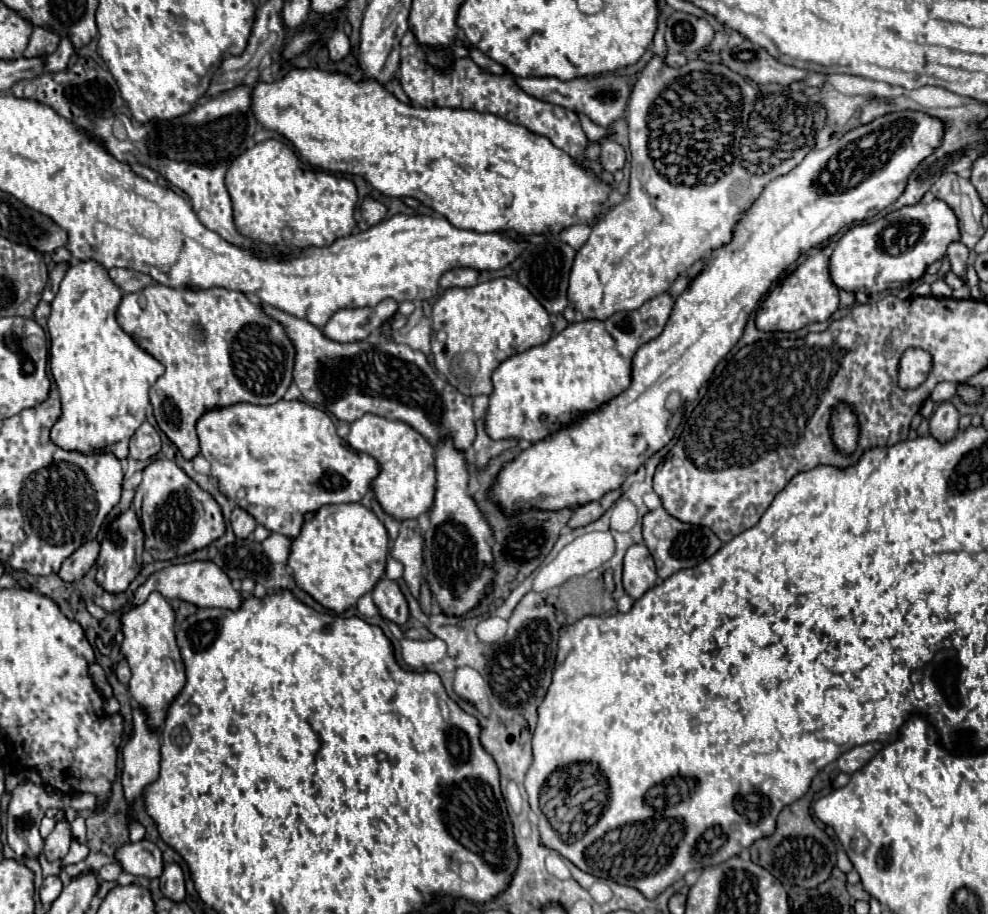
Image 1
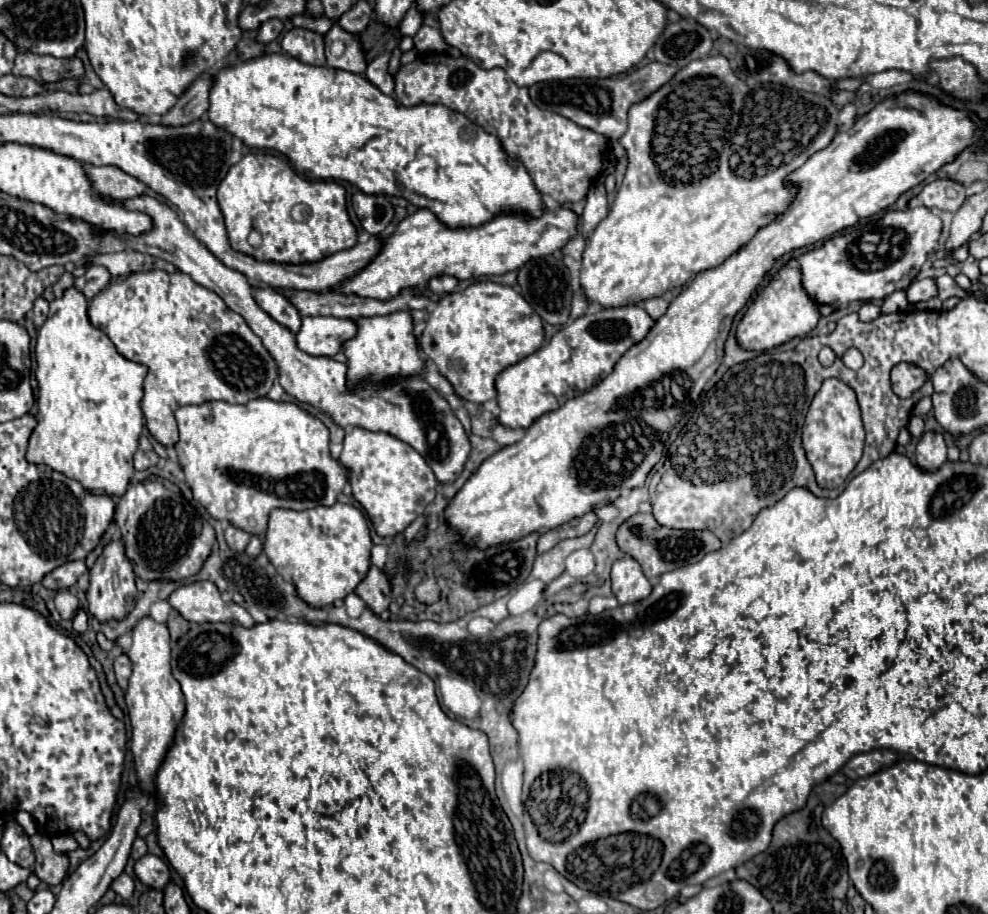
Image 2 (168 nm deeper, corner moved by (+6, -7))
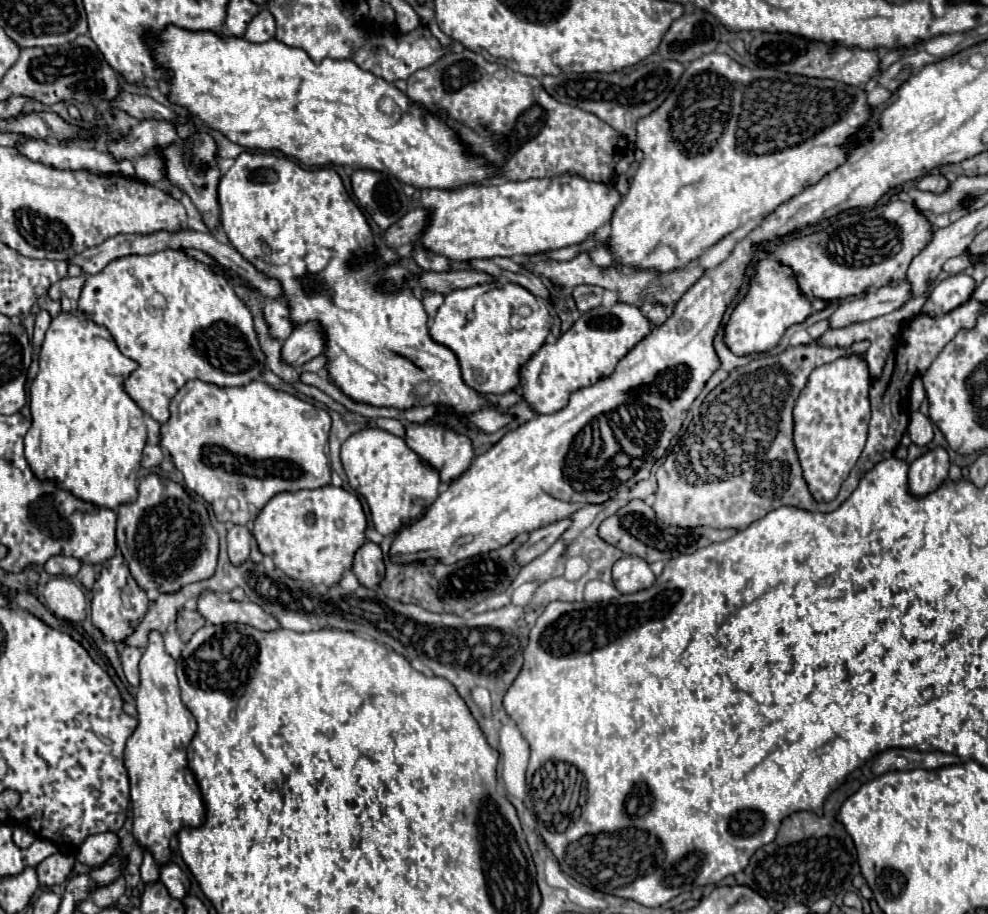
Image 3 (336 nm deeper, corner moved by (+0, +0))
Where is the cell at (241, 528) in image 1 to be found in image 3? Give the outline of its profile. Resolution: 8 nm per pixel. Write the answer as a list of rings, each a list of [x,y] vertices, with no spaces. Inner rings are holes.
[[[233,525],[227,533],[227,547],[229,547],[229,559],[231,563],[239,565],[245,559],[249,559],[253,533],[245,525]]]

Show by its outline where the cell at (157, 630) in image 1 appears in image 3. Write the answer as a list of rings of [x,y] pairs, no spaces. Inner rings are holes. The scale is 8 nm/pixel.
[[[157,631],[149,633],[139,673],[141,683],[135,695],[139,725],[127,739],[125,747],[125,767],[131,781],[133,835],[143,849],[153,853],[157,863],[167,863],[169,839],[181,827],[197,827],[205,819],[205,807],[197,781],[187,767],[187,745],[195,735],[197,723],[181,701],[175,659],[167,653],[165,639]]]

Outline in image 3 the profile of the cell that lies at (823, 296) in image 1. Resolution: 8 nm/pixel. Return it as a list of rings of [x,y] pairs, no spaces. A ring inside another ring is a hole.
[[[761,259],[745,299],[733,309],[731,319],[725,325],[725,343],[735,355],[771,351],[791,325],[803,323],[811,313],[811,303],[801,293],[793,271],[777,259]]]

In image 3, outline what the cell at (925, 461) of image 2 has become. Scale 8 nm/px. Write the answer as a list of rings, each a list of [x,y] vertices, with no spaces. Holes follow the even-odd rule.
[[[939,445],[911,463],[909,469],[909,491],[917,497],[935,491],[949,473],[949,455]]]

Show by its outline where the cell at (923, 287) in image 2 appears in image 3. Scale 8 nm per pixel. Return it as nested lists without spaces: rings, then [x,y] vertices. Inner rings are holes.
[[[901,281],[897,287],[881,287],[877,291],[869,291],[863,299],[855,299],[851,303],[843,303],[831,317],[831,329],[845,327],[855,321],[875,319],[879,315],[887,315],[899,307],[903,307],[913,297],[909,281]]]

